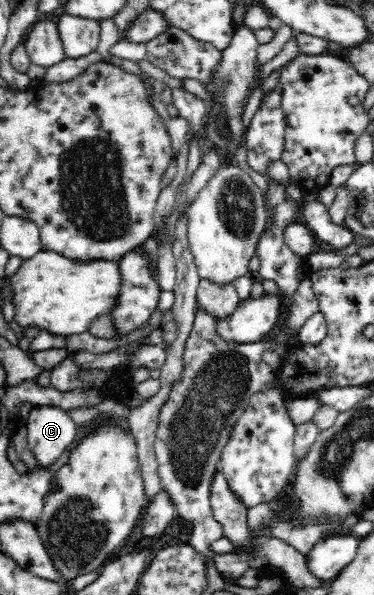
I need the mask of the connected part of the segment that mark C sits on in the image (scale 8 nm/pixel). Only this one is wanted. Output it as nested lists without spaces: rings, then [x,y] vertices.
[[[50,404],[32,406],[25,423],[28,447],[42,465],[42,470],[50,467],[50,463],[54,463],[66,451],[66,448],[76,441],[76,436],[82,433],[82,429],[76,426],[67,410]]]

